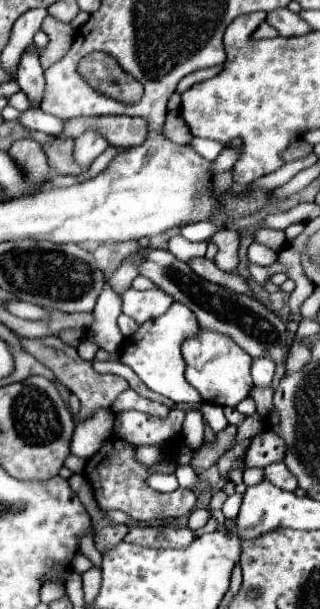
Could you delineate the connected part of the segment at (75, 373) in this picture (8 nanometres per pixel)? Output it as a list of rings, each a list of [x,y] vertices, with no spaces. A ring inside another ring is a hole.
[[[19,337],[23,349],[27,353],[31,353],[35,359],[39,359],[43,365],[47,365],[59,383],[63,383],[71,393],[75,393],[81,401],[81,411],[79,411],[79,421],[83,421],[85,417],[89,417],[95,409],[99,407],[111,407],[111,403],[115,401],[115,397],[119,393],[123,393],[125,389],[129,389],[127,381],[117,377],[117,375],[103,375],[103,373],[97,373],[93,369],[93,363],[91,361],[85,361],[77,355],[77,349],[75,347],[69,347],[65,345],[61,339],[57,337],[43,337],[43,339],[25,339],[25,337]]]

